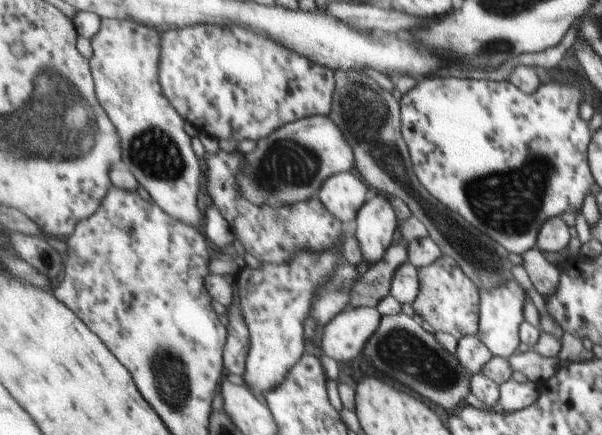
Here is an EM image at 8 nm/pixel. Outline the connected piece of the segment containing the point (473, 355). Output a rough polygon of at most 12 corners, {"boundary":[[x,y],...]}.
{"boundary":[[479,336],[457,342],[458,361],[479,375],[495,358]]}

